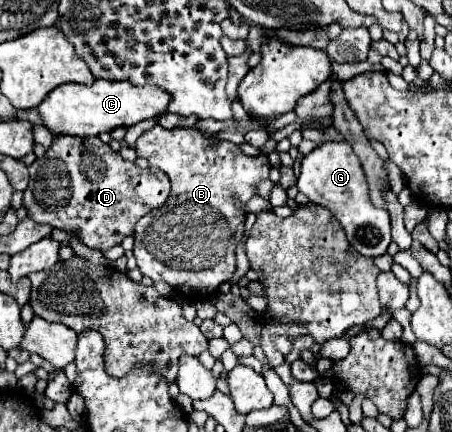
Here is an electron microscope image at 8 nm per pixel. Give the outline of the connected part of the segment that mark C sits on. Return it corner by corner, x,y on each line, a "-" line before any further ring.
96,79
92,85
64,83
46,95
46,99
36,107
42,125
52,135
76,135
94,137
102,131
112,131
114,127
130,127
144,119
154,119
166,111
170,95
160,87
134,87
128,81
104,81

